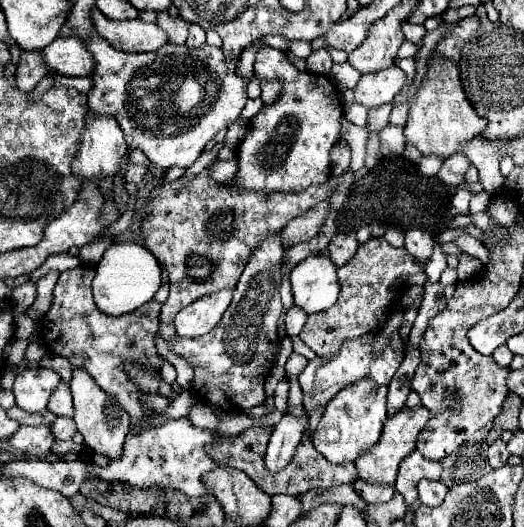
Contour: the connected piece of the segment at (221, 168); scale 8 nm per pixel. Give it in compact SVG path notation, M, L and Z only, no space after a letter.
M237 160L215 162L215 164L211 166L211 172L213 172L213 176L215 176L217 182L227 184L229 180L235 180L235 176L237 176L237 172L239 172L239 164L237 164Z

